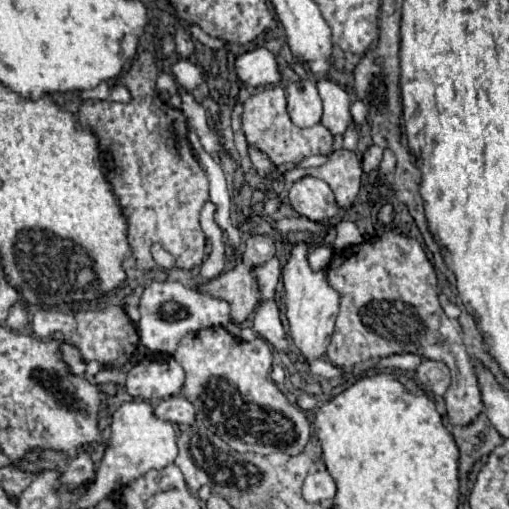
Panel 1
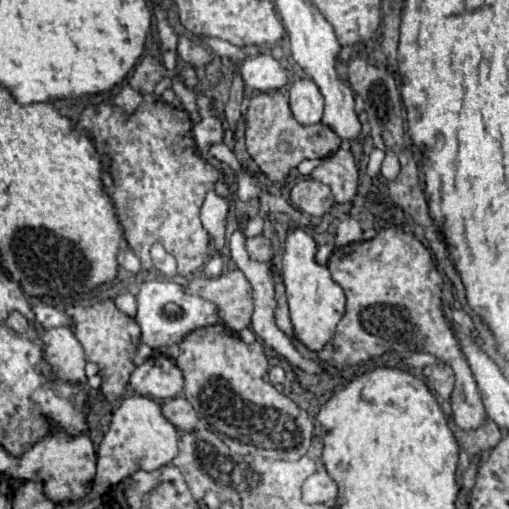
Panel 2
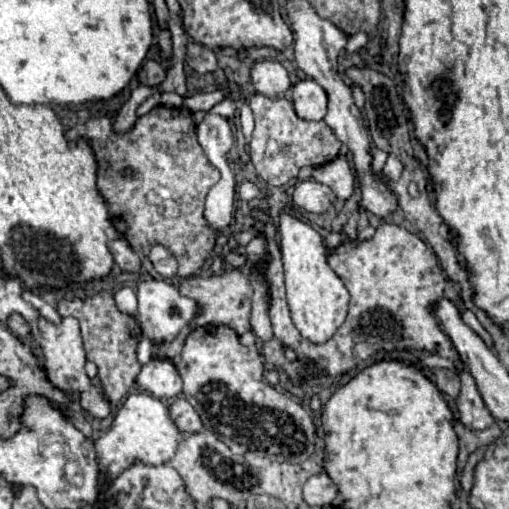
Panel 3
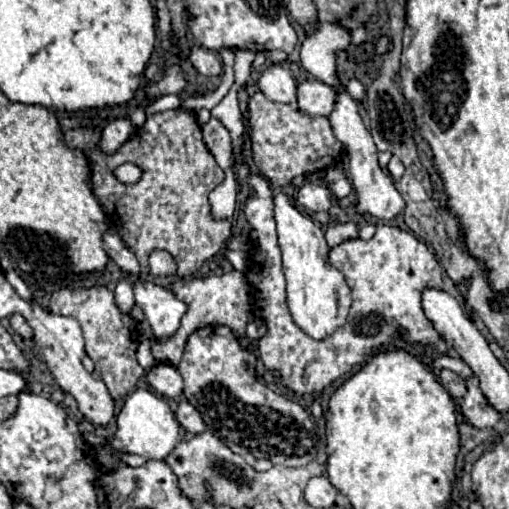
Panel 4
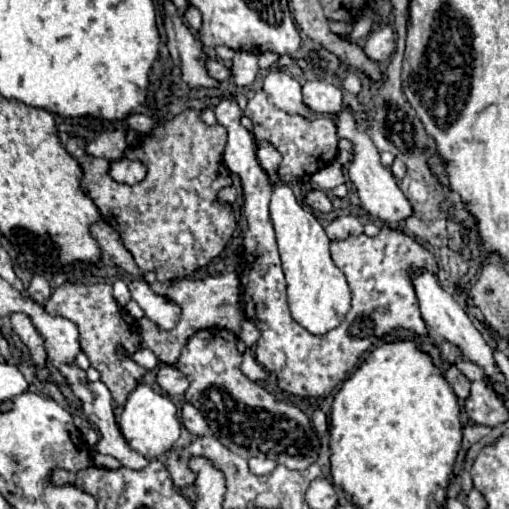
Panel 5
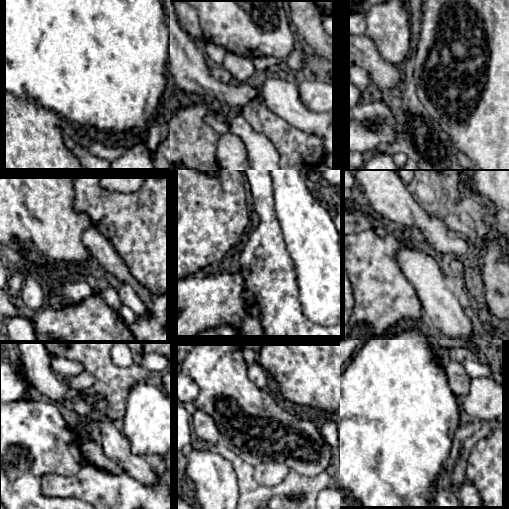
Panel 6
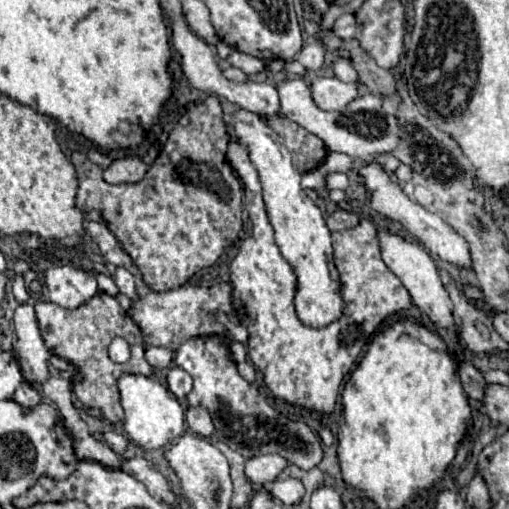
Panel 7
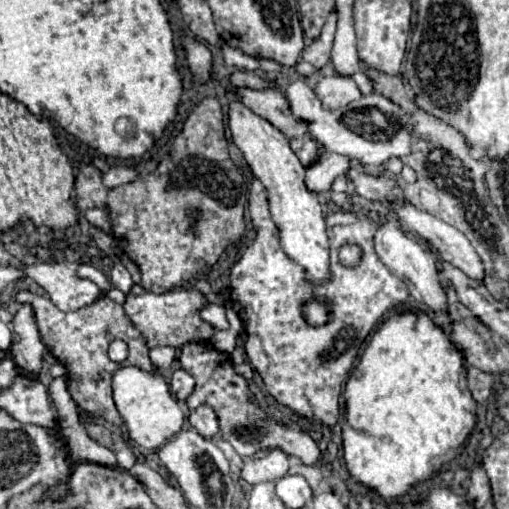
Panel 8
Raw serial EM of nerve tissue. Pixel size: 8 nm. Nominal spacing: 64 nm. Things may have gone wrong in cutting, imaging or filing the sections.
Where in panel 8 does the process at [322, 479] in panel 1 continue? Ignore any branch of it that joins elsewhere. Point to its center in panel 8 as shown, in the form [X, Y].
[327, 508]

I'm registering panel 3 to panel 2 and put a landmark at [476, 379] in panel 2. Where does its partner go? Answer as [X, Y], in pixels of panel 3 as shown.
[476, 379]

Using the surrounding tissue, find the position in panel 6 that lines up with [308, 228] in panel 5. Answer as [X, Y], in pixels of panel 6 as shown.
[316, 224]

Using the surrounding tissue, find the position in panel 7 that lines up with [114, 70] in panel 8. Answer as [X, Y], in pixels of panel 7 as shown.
[114, 70]

